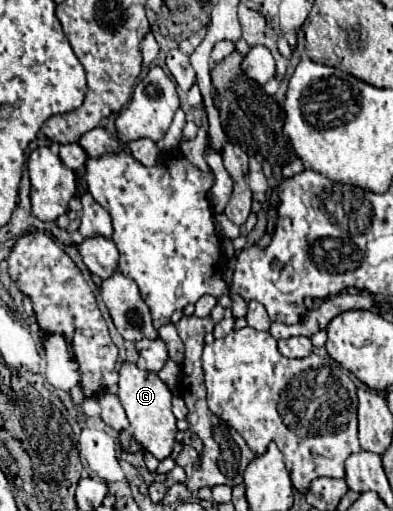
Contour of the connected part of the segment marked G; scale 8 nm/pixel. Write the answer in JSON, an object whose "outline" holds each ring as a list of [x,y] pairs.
{"outline":[[[123,362],[121,370],[119,370],[119,400],[127,412],[135,440],[147,452],[151,452],[157,460],[167,458],[175,444],[175,434],[177,434],[175,422],[177,420],[171,412],[171,398],[173,398],[171,390],[155,372],[141,370],[141,368],[137,368],[137,364]]]}

